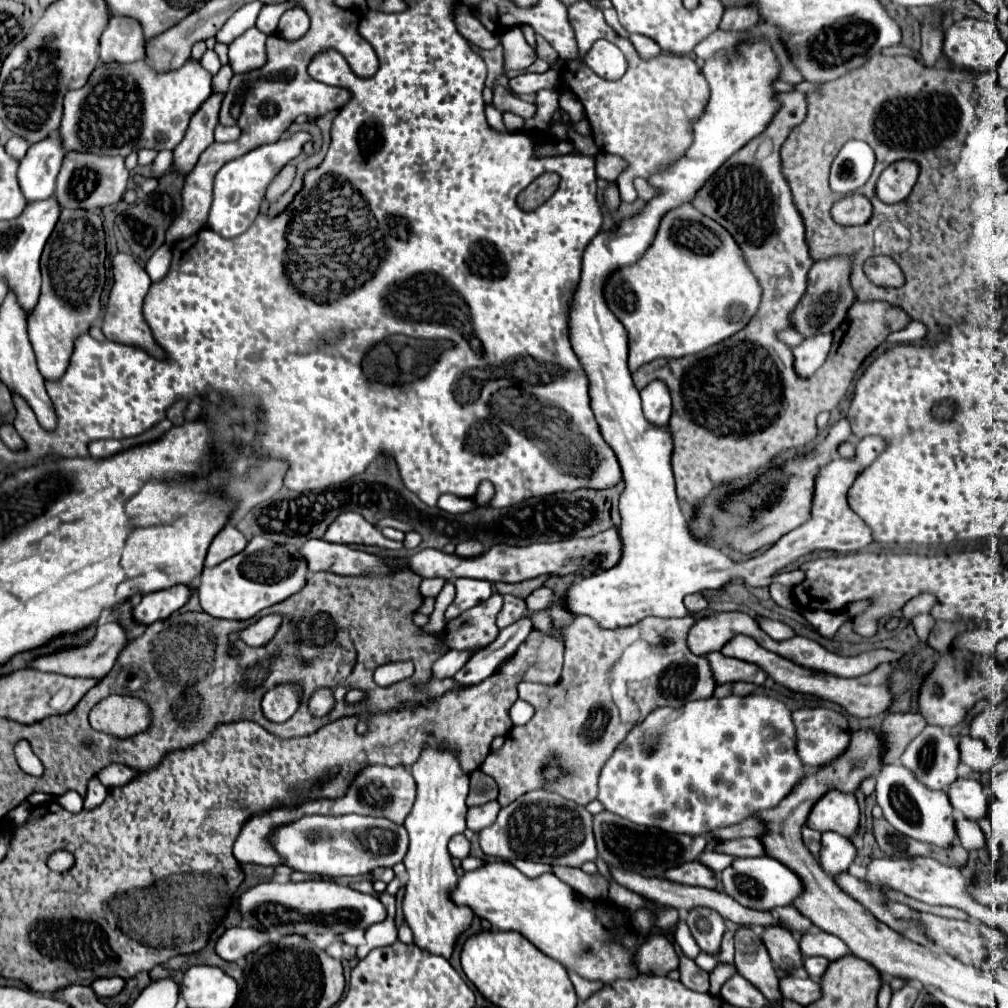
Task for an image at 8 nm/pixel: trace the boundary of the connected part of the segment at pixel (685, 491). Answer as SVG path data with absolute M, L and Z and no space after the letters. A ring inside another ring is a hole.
M798 90L778 94L778 100L782 102L782 108L768 124L766 132L730 156L730 160L710 176L690 202L704 216L722 224L744 250L744 256L764 290L756 316L744 330L724 342L698 354L652 360L632 376L638 390L654 378L664 380L672 388L672 470L676 478L676 494L690 506L700 506L702 500L706 500L706 496L724 480L750 480L780 452L806 446L816 436L816 416L822 410L834 410L838 406L856 370L864 362L864 356L884 342L888 334L910 324L910 316L890 302L854 302L846 320L834 332L828 364L818 368L810 378L800 378L796 374L792 348L778 340L778 332L792 330L790 316L806 292L806 274L814 260L808 252L804 220L794 206L788 180L782 174L780 146L806 118L808 102L806 94ZM714 412L720 412L720 420L714 420Z

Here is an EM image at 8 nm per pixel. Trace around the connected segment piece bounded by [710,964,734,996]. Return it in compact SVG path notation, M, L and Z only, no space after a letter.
M718 964L718 966L714 968L714 972L710 974L710 994L716 996L716 994L720 992L722 984L724 984L732 974L734 974L732 966L728 966L728 964Z

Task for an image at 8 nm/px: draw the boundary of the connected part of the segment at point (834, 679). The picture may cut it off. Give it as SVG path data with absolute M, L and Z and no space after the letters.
M734 636L732 640L728 640L724 644L724 648L720 652L724 656L728 656L728 658L738 658L738 660L746 660L750 664L756 664L778 686L784 686L784 688L788 688L792 692L800 692L800 694L812 694L812 696L816 696L820 700L838 704L848 716L854 716L854 718L872 718L872 716L878 716L878 714L886 712L892 706L892 702L894 702L892 692L888 688L888 678L896 670L894 664L880 664L870 674L864 674L864 676L858 676L858 678L840 678L840 676L832 676L832 674L826 674L826 672L814 672L814 670L802 668L802 666L798 666L798 664L794 664L794 662L790 662L790 660L774 654L774 652L766 652L750 636Z

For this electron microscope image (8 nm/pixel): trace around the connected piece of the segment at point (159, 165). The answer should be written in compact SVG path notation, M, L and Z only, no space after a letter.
M158 152L158 156L152 162L152 178L160 180L170 168L170 164L172 164L172 152Z

